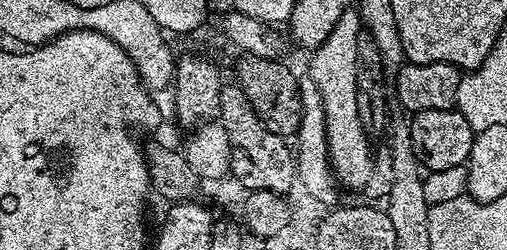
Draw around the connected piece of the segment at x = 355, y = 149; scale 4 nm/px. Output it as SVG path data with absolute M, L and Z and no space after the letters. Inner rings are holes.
M347 23L336 27L325 40L316 48L311 61L309 75L317 83L319 94L323 99L324 129L327 137L327 151L332 174L336 175L340 183L366 195L370 200L377 201L386 198L392 187L392 163L390 156L383 155L374 161L371 159L371 147L367 137L367 130L360 121L357 111L358 85L356 75L357 51L355 41L358 40L359 29L356 25ZM345 40L348 43L345 43Z

